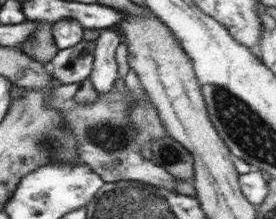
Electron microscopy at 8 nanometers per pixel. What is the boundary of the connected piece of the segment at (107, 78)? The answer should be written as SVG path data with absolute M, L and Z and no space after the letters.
M100 29L98 38L94 41L94 62L89 82L96 93L107 94L113 92L116 79L118 79L118 65L115 51L123 41L115 30Z

